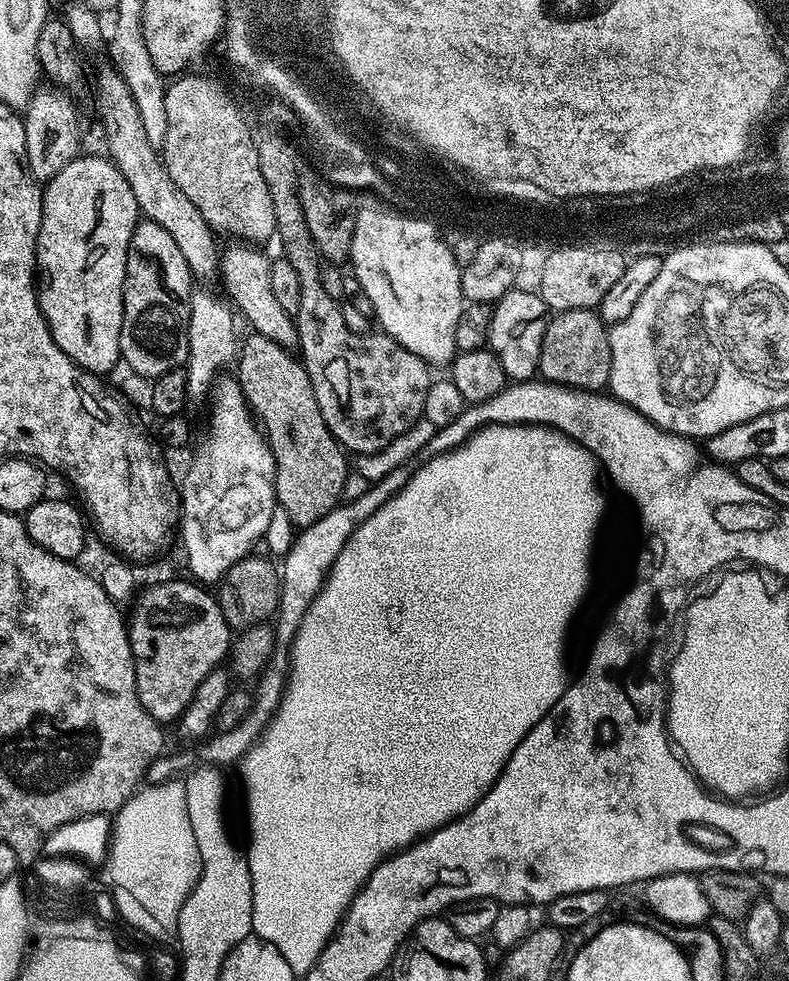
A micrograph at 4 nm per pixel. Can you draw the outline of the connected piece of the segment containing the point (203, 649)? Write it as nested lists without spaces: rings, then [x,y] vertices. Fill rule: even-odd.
[[[168,580],[146,589],[136,613],[130,616],[128,640],[132,643],[138,698],[161,722],[183,716],[202,678],[225,663],[234,640],[219,599],[213,593],[211,596],[207,587],[188,580]]]

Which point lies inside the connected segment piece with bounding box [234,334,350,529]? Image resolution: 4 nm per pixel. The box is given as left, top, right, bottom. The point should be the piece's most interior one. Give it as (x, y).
(311, 471)

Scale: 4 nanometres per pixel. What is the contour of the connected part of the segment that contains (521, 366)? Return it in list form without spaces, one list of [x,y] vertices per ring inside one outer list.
[[[514,287],[511,292],[491,305],[492,317],[488,327],[487,347],[502,362],[502,370],[509,381],[533,379],[540,370],[542,338],[550,319],[550,309],[539,291],[526,291]]]

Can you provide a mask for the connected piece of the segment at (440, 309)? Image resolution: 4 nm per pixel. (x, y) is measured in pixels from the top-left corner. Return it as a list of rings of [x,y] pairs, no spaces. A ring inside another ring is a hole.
[[[361,207],[356,213],[351,264],[360,283],[357,284],[359,291],[374,302],[375,323],[380,323],[377,325],[385,334],[432,366],[447,365],[457,355],[454,329],[458,327],[458,318],[462,318],[466,303],[460,281],[462,269],[455,264],[451,247],[436,240],[436,232],[432,232],[428,224],[416,224],[416,220],[404,220],[401,216],[388,216],[388,212],[380,212],[374,207]]]

